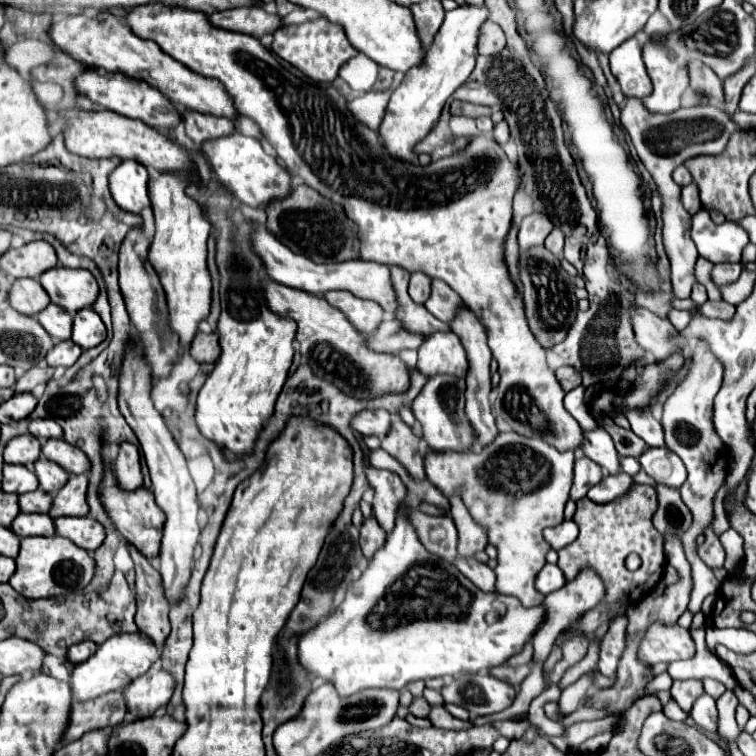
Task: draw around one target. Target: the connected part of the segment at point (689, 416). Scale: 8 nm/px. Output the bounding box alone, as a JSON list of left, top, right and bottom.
[662,341,728,615]

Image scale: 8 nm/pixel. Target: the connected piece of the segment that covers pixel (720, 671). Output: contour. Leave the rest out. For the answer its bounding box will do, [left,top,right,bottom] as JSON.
[668,627,736,689]

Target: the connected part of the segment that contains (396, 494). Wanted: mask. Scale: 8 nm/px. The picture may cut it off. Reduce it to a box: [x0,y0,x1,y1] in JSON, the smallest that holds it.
[366,467,408,533]

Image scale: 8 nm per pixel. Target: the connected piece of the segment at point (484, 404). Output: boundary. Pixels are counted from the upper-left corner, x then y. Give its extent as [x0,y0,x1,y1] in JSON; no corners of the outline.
[450,309,498,449]

